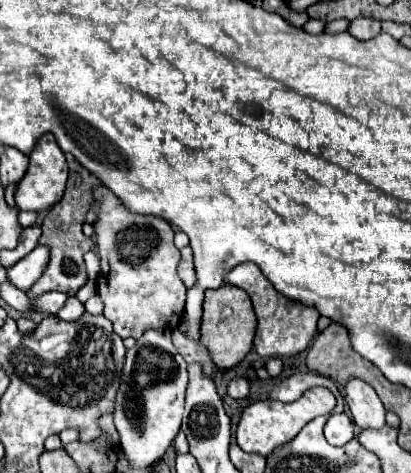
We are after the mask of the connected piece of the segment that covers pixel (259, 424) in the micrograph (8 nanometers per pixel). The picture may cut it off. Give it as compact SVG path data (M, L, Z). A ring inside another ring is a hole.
M313 387L311 391L305 391L293 403L281 403L281 401L271 401L271 399L251 403L241 413L241 421L237 425L237 445L247 453L269 455L279 445L289 443L311 419L319 415L329 415L333 407L335 407L335 397L325 387Z

